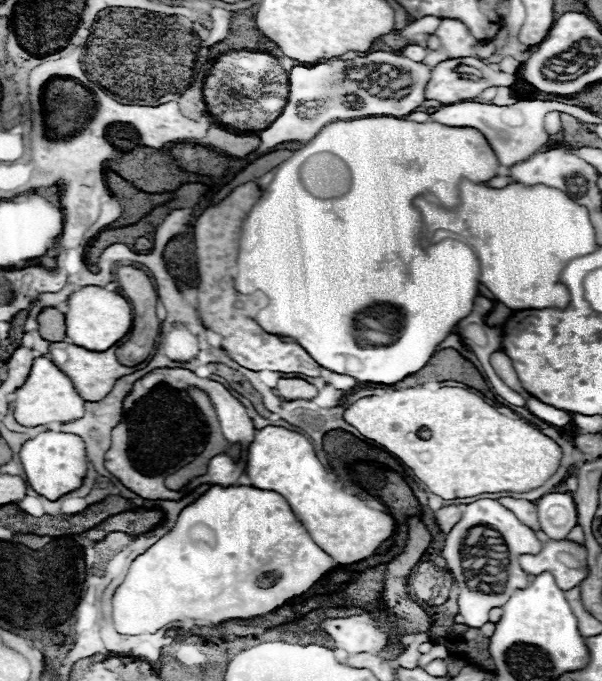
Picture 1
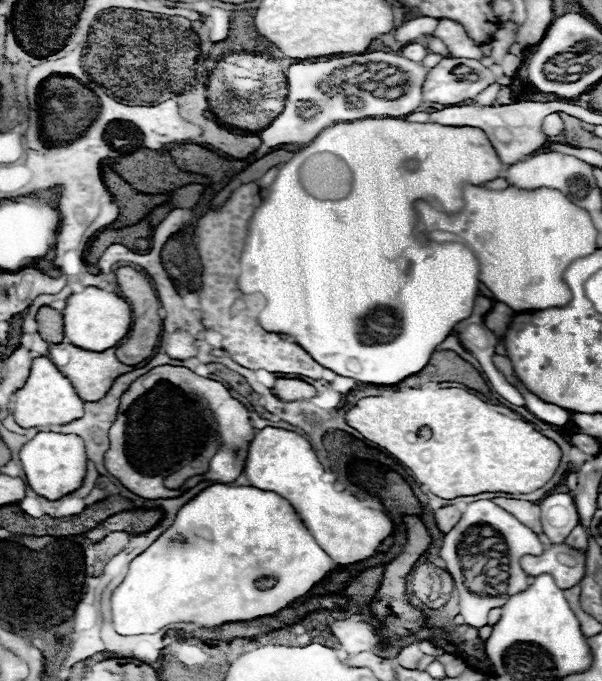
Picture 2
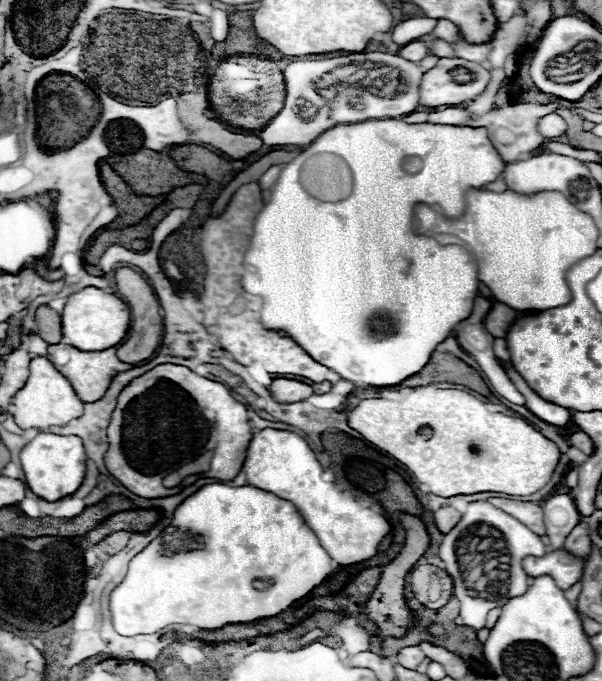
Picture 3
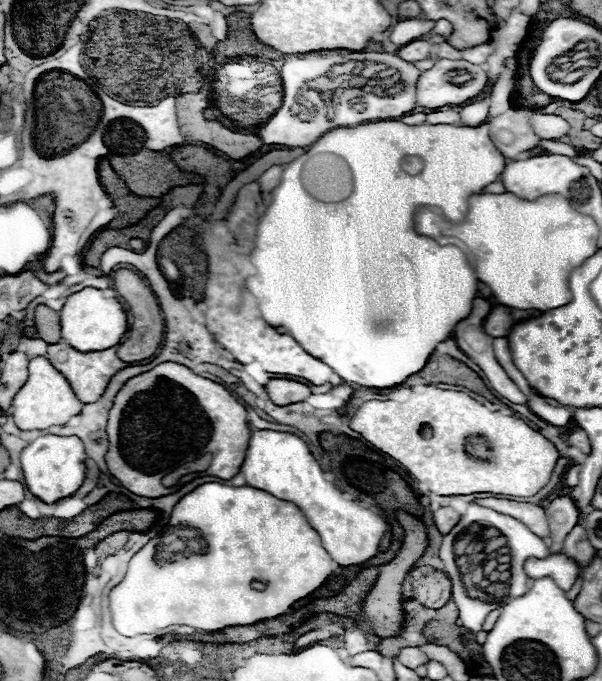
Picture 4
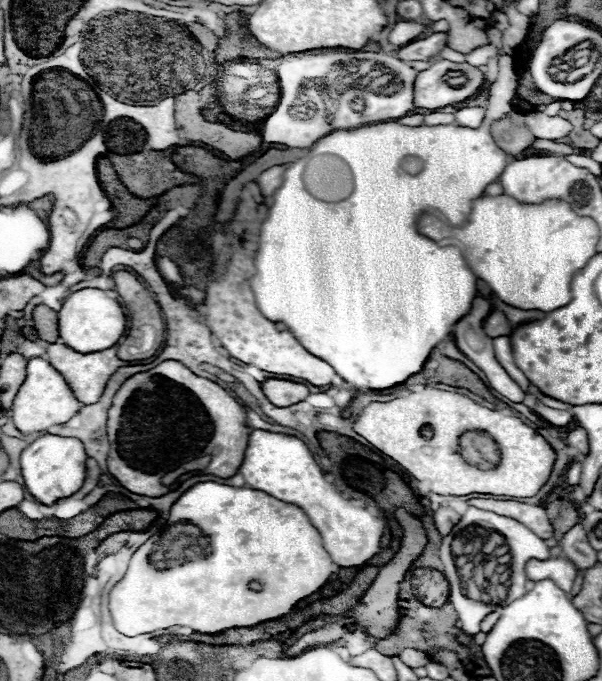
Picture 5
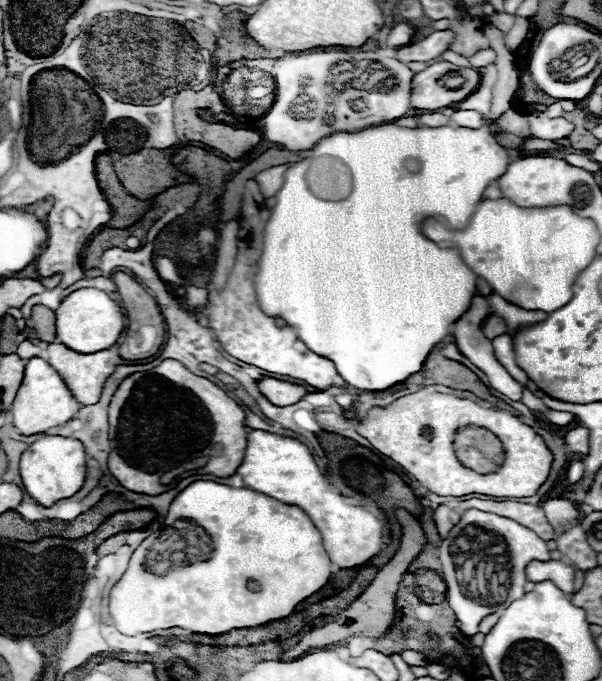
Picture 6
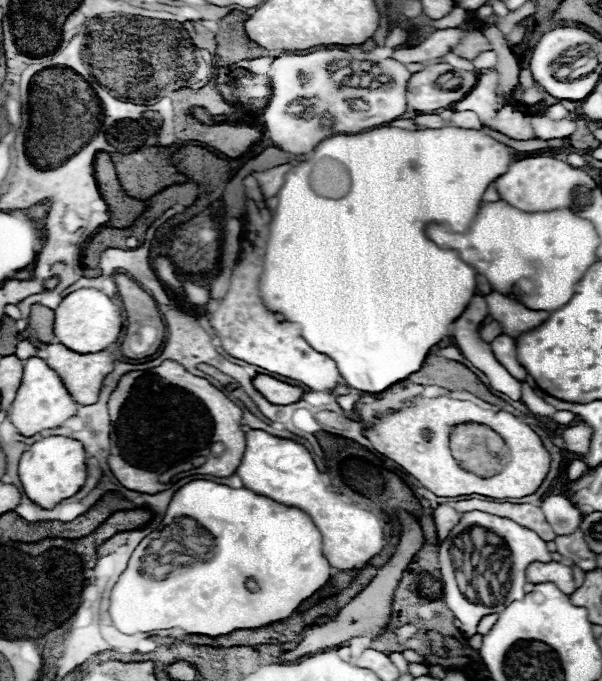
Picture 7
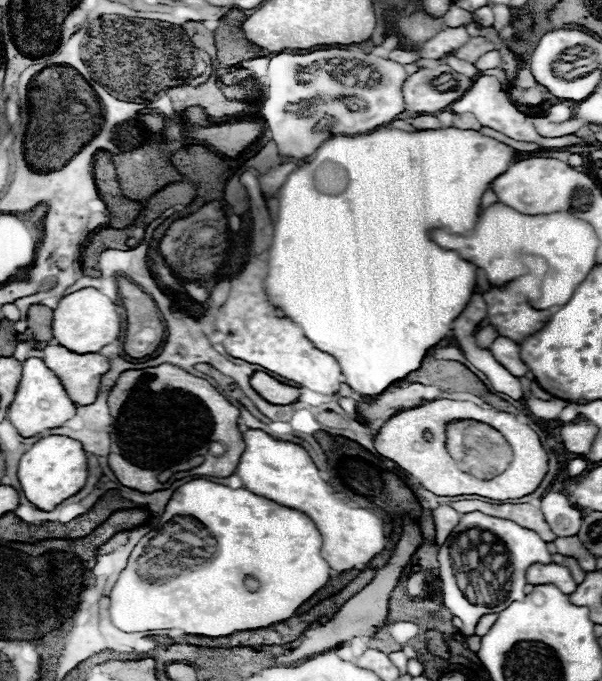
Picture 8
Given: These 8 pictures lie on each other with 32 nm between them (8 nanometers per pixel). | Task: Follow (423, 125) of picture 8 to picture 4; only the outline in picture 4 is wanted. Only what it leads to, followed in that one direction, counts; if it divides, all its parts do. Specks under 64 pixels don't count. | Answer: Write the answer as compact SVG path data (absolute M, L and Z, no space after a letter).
M430 112L426 114L428 124L456 124L460 120L458 112Z

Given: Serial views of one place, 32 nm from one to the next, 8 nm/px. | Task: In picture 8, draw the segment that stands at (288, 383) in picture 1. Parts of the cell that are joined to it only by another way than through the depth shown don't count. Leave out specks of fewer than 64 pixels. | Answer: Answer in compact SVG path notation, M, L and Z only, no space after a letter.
M256 370L256 372L250 376L250 386L252 386L266 402L278 404L278 406L296 402L296 400L298 400L298 394L300 394L298 388L288 386L288 384L282 384L282 382L274 380L272 376L268 376L266 372L260 372L260 370Z

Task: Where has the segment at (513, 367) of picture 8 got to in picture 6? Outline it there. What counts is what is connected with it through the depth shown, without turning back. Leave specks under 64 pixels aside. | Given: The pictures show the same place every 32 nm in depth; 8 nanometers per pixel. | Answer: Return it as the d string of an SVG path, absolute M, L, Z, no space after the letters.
M508 334L496 336L496 338L492 340L492 350L494 350L496 360L510 372L510 376L514 376L514 380L518 380L522 386L528 384L528 376L526 376L526 372L516 364L514 344L512 344L512 338L510 338Z

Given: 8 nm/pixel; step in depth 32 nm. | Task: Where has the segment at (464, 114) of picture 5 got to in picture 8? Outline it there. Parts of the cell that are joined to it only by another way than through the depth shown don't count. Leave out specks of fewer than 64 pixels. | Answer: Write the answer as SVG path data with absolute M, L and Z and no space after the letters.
M470 113L457 114L454 126L460 129L472 130L479 130L482 127L478 120L476 120L476 117Z

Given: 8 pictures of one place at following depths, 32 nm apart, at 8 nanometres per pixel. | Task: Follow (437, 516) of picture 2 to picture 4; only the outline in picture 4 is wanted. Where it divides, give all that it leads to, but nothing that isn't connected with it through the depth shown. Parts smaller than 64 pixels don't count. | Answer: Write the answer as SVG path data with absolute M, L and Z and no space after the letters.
M440 508L434 512L434 524L444 536L454 528L454 524L458 524L458 520L460 520L460 514L454 508Z

